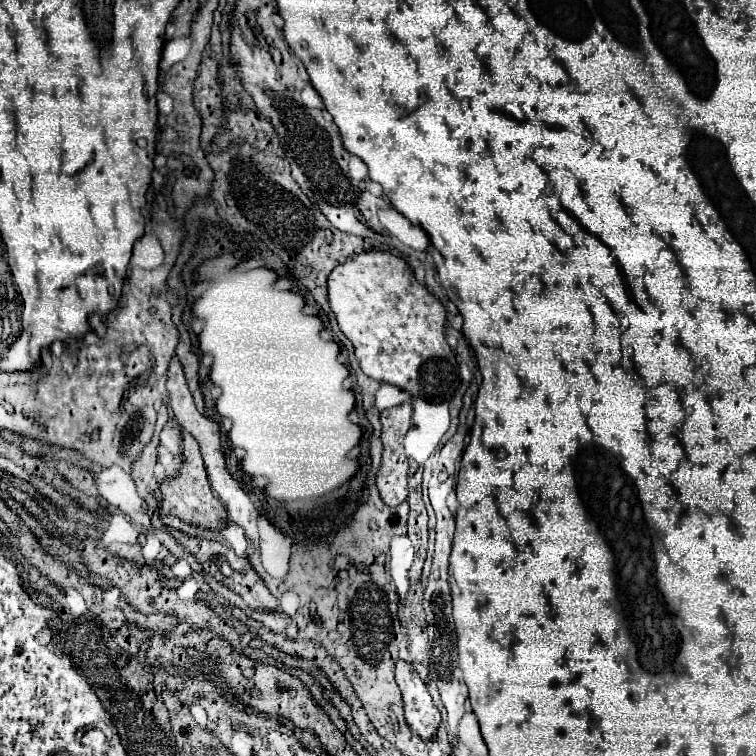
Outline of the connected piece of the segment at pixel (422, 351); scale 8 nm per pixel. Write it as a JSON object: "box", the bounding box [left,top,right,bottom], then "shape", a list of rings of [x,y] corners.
{"box":[327,250,457,396],"shape":[[[381,250],[355,254],[345,264],[333,268],[327,278],[327,292],[327,300],[337,316],[339,328],[355,346],[355,358],[369,378],[399,386],[411,396],[445,394],[445,374],[441,374],[441,366],[445,366],[445,362],[437,362],[437,358],[445,358],[445,354],[449,354],[449,366],[457,364],[453,350],[445,342],[445,310],[441,302],[415,280],[411,266],[403,258]]]}

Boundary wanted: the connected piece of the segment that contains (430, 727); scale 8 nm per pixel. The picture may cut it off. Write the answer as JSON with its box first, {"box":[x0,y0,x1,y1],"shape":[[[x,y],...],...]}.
{"box":[395,660,441,738],"shape":[[[397,660],[395,680],[403,692],[405,700],[405,718],[413,732],[421,738],[435,738],[435,730],[441,722],[439,710],[433,706],[431,694],[427,692],[423,680],[415,672],[411,662]]]}

